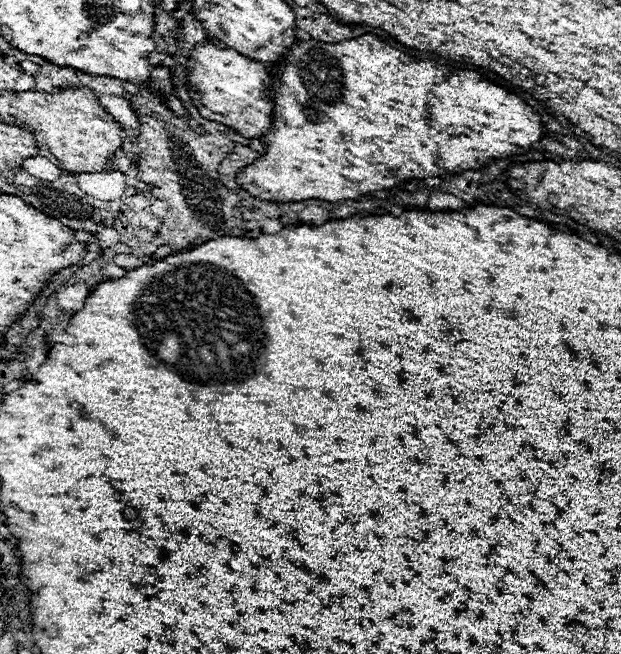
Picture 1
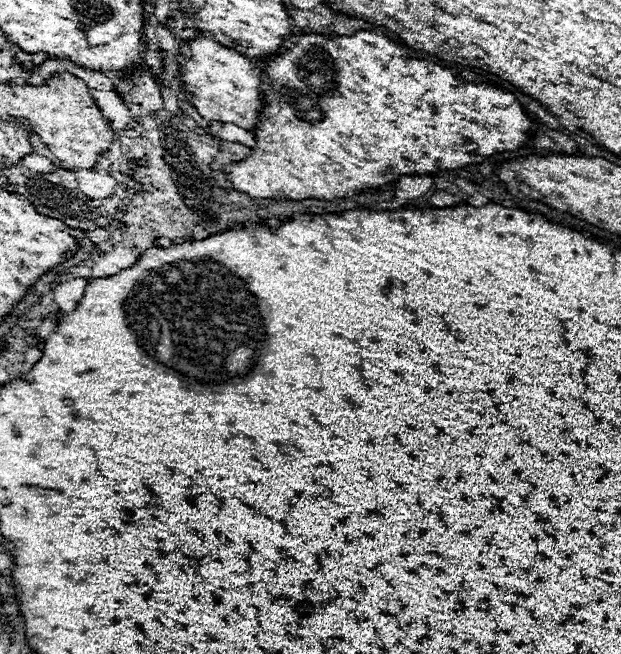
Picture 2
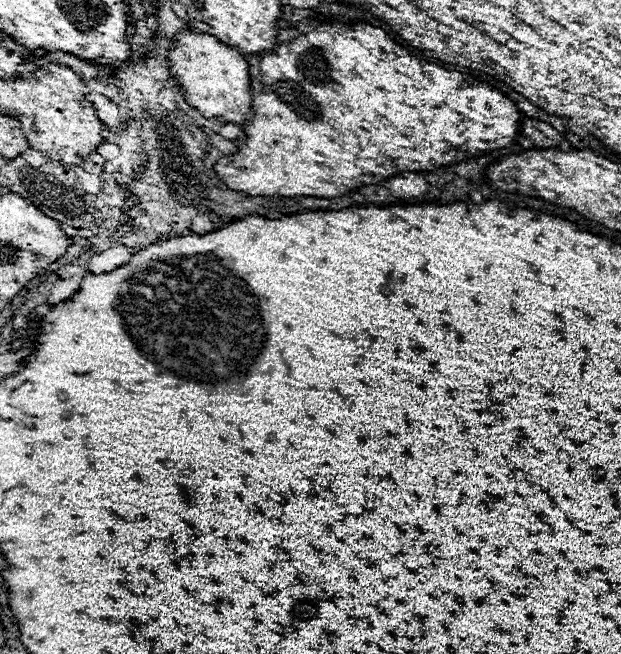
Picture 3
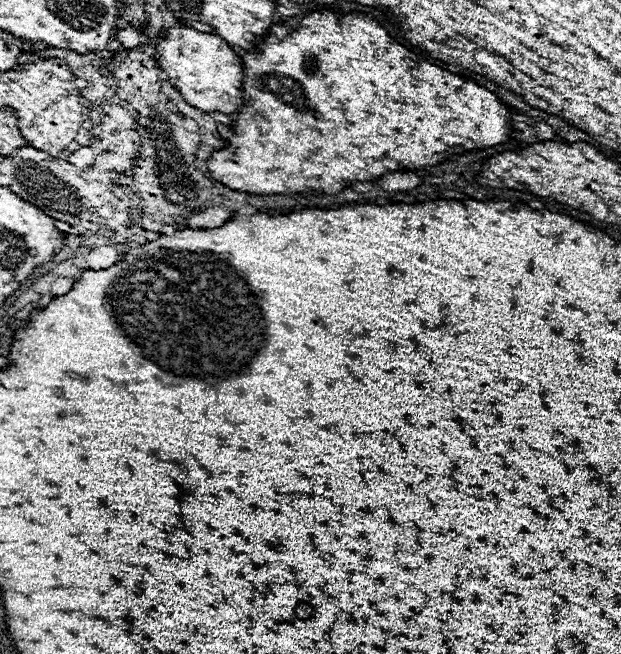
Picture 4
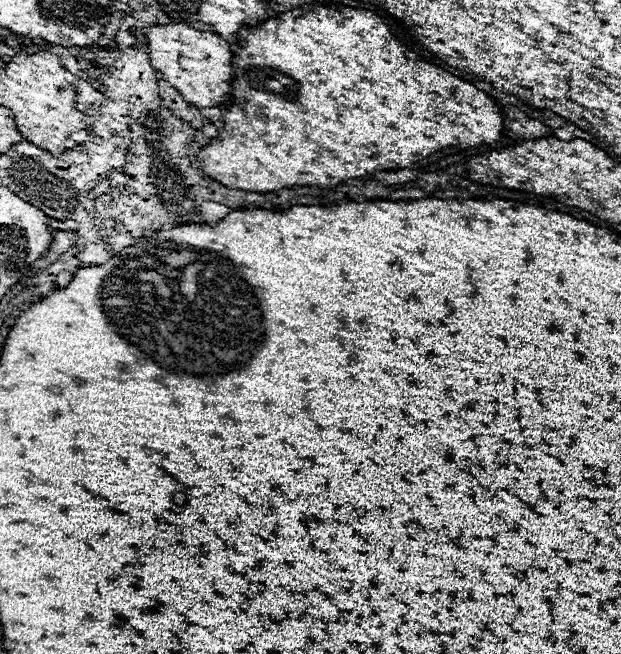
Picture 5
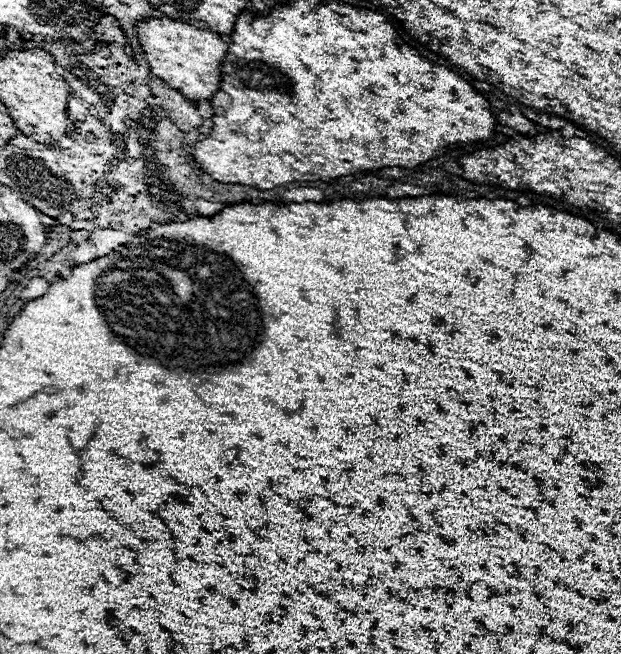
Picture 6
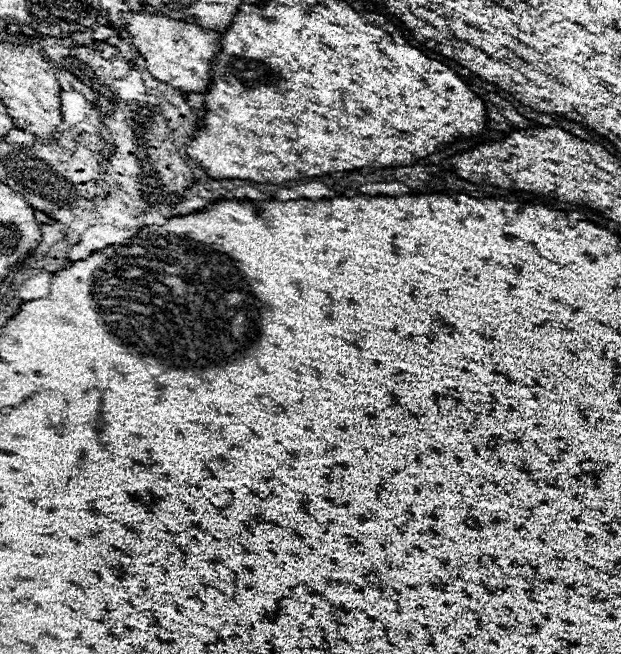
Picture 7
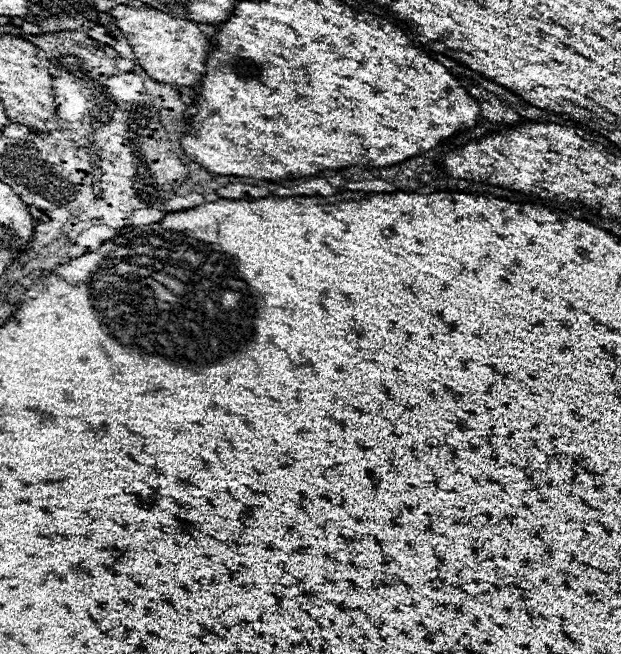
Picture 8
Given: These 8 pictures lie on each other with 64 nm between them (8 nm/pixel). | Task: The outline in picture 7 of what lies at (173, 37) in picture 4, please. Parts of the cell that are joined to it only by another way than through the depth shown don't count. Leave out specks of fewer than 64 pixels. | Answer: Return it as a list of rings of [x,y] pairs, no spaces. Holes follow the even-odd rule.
[[[124,12],[122,24],[128,30],[138,54],[146,62],[146,70],[160,82],[166,82],[182,92],[206,92],[210,80],[210,62],[222,50],[220,34],[204,30],[196,24],[172,20],[164,14]]]

